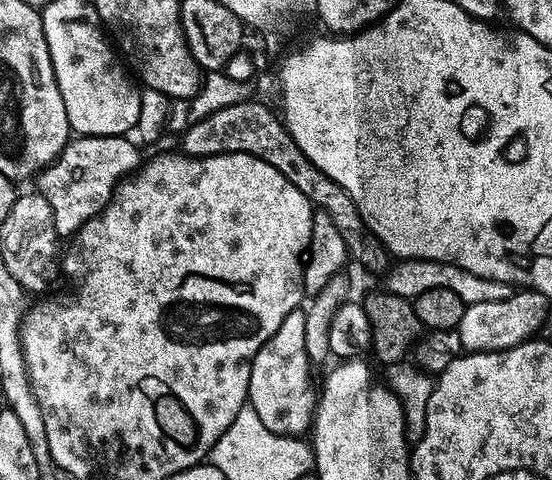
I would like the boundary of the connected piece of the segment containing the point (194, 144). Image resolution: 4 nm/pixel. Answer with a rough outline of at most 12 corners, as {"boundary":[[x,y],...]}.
{"boundary":[[229,105],[180,136],[190,157],[247,153],[331,217],[348,258],[391,266],[340,185],[295,145],[274,108]]}

